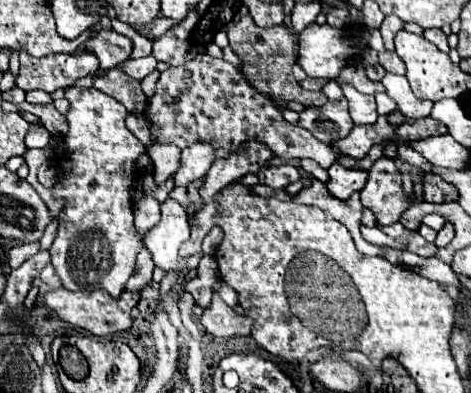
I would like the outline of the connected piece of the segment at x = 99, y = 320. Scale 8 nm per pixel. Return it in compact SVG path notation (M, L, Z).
M57 289L57 291L47 291L43 295L43 303L51 313L55 313L61 321L67 321L75 327L87 329L89 333L97 337L107 337L115 331L125 331L131 327L133 317L131 311L135 309L139 301L139 293L123 293L119 299L113 299L105 291L67 291L67 289Z

